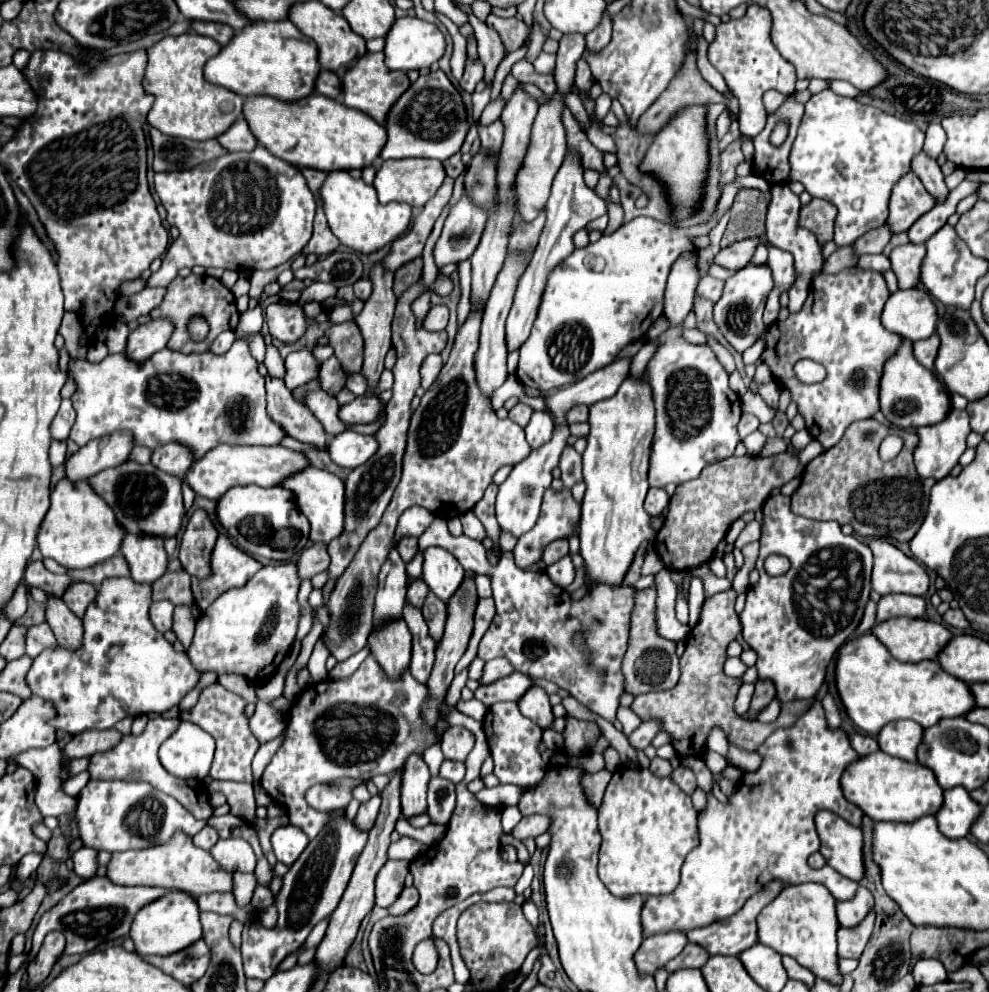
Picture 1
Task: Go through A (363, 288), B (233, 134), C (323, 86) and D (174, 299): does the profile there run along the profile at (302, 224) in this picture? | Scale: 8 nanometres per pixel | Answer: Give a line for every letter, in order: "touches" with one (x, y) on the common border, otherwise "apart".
A: apart
B: touches (244, 151)
C: apart
D: touches (172, 279)

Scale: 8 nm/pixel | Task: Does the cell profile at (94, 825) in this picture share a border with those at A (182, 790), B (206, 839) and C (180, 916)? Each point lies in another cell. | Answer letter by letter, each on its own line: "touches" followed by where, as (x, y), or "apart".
A: touches (157, 789)
B: touches (200, 829)
C: apart

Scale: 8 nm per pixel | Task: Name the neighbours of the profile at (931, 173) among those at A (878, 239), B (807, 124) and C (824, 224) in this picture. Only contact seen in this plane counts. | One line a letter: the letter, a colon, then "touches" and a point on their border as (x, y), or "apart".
A: apart
B: touches (912, 157)
C: apart

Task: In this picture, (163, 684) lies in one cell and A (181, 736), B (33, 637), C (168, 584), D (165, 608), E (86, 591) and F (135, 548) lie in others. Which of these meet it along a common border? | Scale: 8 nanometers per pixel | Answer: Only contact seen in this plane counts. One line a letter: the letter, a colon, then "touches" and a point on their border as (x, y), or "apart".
A: apart
B: touches (43, 651)
C: touches (151, 592)
D: touches (151, 620)
E: touches (90, 603)
F: touches (138, 581)

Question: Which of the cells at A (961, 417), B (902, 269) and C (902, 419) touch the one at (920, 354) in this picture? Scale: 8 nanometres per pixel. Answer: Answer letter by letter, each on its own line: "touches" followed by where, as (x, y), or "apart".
A: apart
B: apart
C: touches (918, 361)

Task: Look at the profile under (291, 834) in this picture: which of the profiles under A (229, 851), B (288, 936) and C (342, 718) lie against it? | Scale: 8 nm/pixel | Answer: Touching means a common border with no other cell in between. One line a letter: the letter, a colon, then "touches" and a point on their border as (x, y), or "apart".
A: apart
B: touches (301, 853)
C: touches (301, 830)

